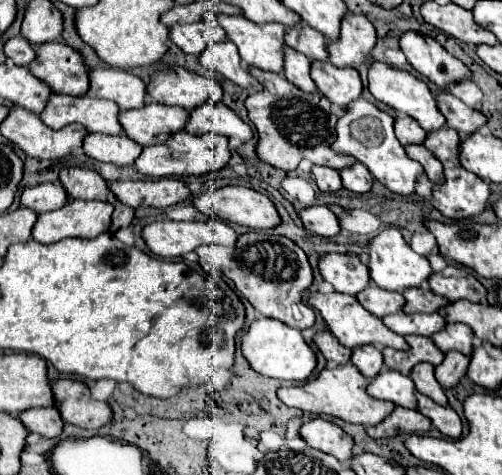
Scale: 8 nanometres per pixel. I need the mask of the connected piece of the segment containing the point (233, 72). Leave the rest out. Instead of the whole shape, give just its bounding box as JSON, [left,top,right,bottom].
[199,39,263,93]

